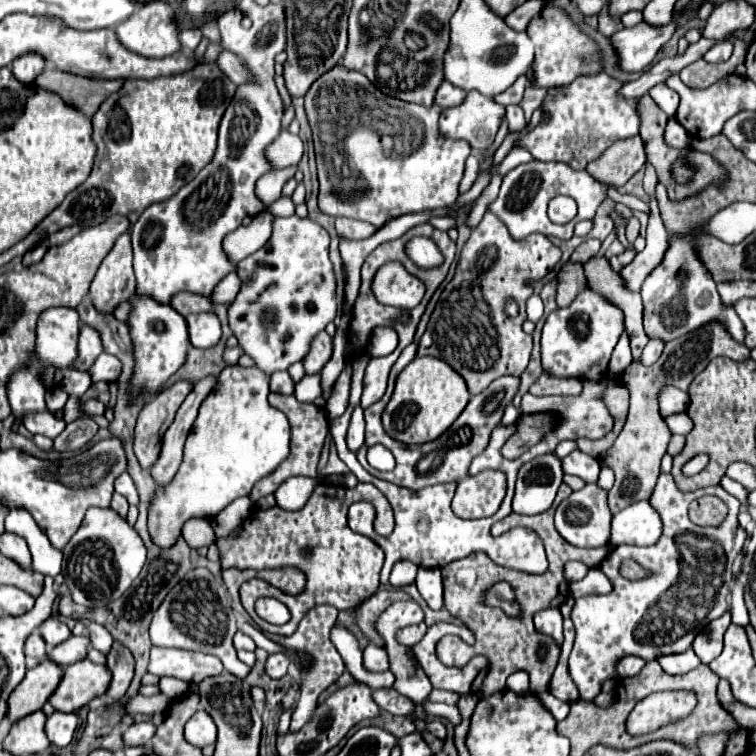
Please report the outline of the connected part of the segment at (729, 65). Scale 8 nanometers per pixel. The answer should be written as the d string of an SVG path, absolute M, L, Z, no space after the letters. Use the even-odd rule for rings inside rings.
M736 39L734 41L734 53L728 61L718 63L718 65L710 65L704 59L698 59L692 65L688 65L686 69L682 69L680 79L684 81L684 85L688 85L692 89L706 89L706 87L714 85L716 81L720 81L722 77L734 73L736 67L740 63L744 63L746 51L748 51L748 45L742 39Z

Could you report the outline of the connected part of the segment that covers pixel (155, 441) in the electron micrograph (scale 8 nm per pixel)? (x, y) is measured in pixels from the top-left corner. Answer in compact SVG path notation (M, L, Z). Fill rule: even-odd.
M178 381L172 387L160 391L150 403L144 405L144 409L138 415L136 425L136 439L134 439L134 453L144 469L150 469L154 461L158 459L158 451L162 445L160 429L164 427L164 421L168 417L168 409L176 409L182 405L186 395L190 393L194 385L188 381Z

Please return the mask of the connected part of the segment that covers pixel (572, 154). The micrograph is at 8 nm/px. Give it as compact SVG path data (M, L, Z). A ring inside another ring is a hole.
M600 73L598 77L580 77L566 87L548 89L540 107L546 119L522 137L522 145L536 161L564 161L572 169L586 169L586 165L596 161L614 141L640 133L638 99L622 97L618 93L622 85L622 81Z

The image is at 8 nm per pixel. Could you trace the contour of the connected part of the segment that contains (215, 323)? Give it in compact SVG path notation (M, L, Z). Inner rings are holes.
M214 313L188 315L186 323L188 323L188 337L190 337L192 347L210 349L210 347L218 345L220 337L222 337L222 327Z

